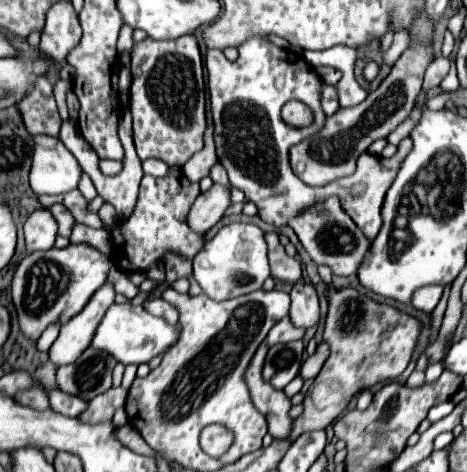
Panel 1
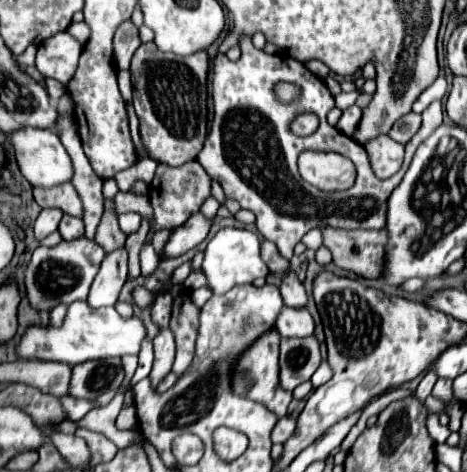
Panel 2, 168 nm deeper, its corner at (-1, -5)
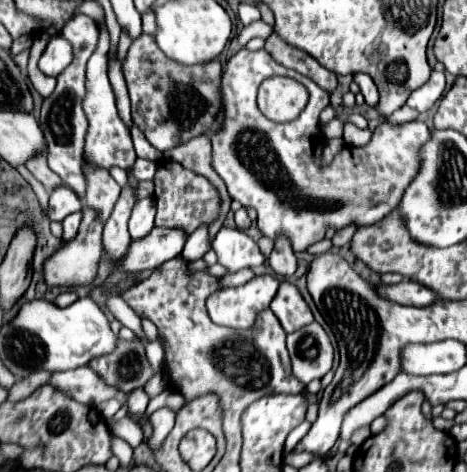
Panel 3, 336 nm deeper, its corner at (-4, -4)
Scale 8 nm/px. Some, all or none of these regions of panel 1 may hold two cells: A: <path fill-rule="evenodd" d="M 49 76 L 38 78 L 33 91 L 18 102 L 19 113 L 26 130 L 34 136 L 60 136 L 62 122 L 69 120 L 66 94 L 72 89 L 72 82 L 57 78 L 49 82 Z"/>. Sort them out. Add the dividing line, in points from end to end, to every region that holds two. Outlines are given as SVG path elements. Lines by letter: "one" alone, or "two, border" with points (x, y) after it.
A: two, border (54, 82), (53, 95), (58, 116), (62, 121)

